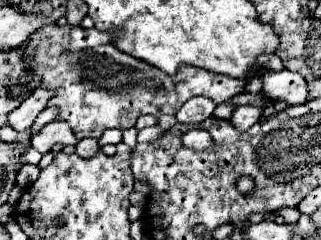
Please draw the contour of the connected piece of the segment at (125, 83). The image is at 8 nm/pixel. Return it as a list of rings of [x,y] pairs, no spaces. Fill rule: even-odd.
[[[43,25],[39,27],[23,45],[23,57],[27,57],[27,65],[31,65],[31,73],[39,73],[39,87],[47,89],[53,93],[51,101],[47,107],[57,107],[59,121],[69,123],[73,135],[77,139],[85,139],[85,137],[93,137],[99,139],[103,135],[103,131],[107,129],[127,129],[133,127],[139,115],[153,115],[153,117],[161,117],[165,113],[177,113],[181,109],[181,105],[195,95],[203,95],[209,97],[215,105],[229,101],[233,95],[243,93],[245,81],[227,77],[227,75],[217,75],[211,71],[203,71],[199,67],[191,67],[185,65],[183,69],[177,71],[177,75],[169,77],[167,73],[155,69],[153,65],[135,59],[123,51],[119,51],[109,33],[103,33],[99,29],[85,29],[81,25]]]

